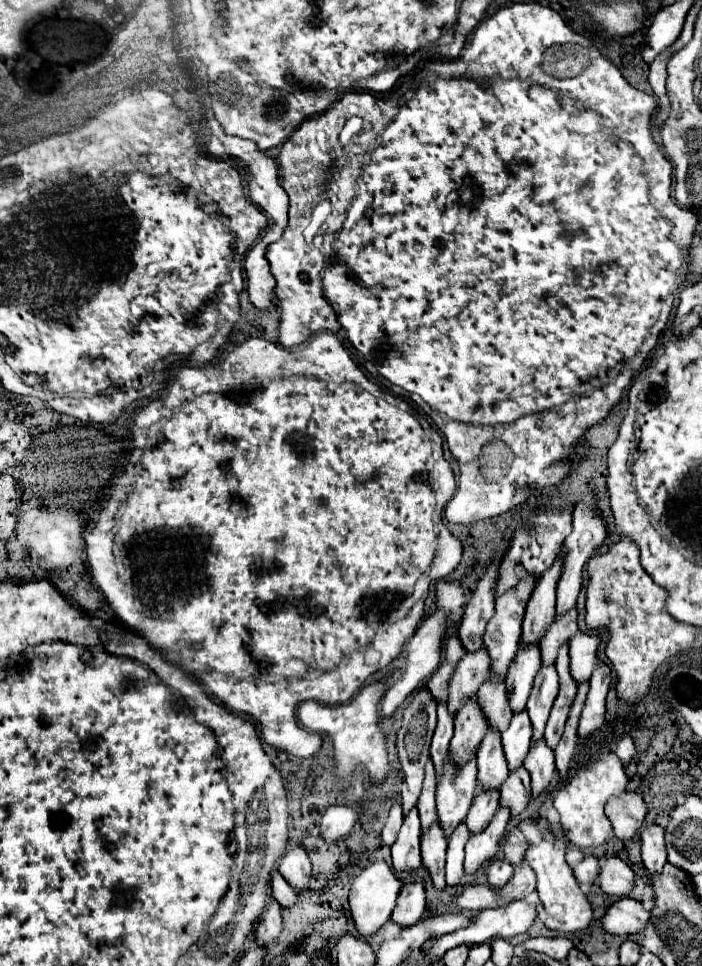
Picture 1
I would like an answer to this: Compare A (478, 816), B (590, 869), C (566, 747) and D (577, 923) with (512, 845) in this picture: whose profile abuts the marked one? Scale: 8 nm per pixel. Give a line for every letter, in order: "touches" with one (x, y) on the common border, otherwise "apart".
A: apart
B: apart
C: apart
D: touches (525, 853)

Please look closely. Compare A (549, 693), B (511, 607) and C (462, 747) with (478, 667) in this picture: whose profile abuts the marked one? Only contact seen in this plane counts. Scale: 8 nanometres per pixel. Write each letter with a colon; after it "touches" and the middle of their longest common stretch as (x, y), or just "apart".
A: apart
B: touches (488, 657)
C: touches (462, 704)

